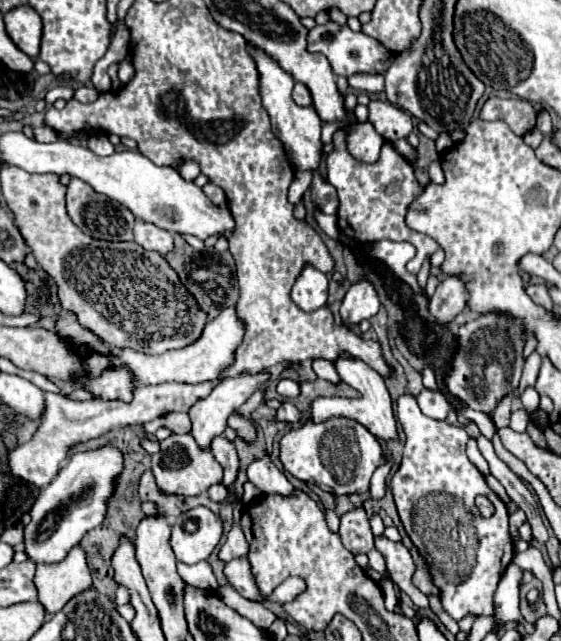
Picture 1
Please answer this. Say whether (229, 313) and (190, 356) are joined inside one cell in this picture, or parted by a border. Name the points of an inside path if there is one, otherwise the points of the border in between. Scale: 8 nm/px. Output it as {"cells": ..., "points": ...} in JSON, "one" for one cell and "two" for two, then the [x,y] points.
{"cells":"one","points":[[218,343]]}

